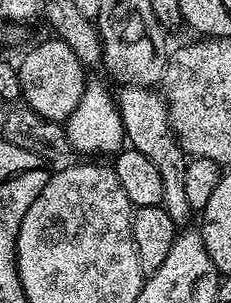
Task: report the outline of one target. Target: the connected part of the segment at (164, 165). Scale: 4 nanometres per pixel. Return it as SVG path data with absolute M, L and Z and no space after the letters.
M126 86L121 90L122 93L117 93L116 103L129 147L140 150L140 154L144 154L144 158L148 158L156 166L156 170L160 170L160 179L164 181L161 207L166 209L175 226L189 225L192 210L188 206L187 196L184 195L184 170L188 157L174 136L165 99L150 86Z

